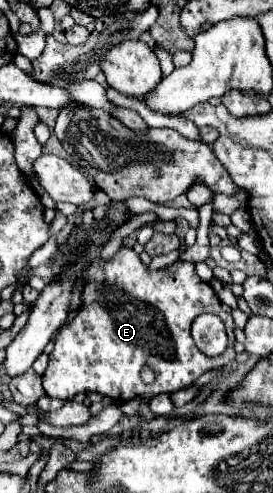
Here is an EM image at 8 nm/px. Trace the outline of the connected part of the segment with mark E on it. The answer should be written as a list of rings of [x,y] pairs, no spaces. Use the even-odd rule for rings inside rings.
[[[121,247],[115,257],[103,261],[93,259],[91,267],[83,271],[83,291],[81,291],[81,307],[77,317],[65,323],[55,335],[55,349],[49,355],[47,371],[43,373],[43,389],[49,397],[69,401],[77,393],[101,393],[109,395],[113,401],[129,401],[135,397],[153,397],[159,393],[179,391],[185,385],[191,385],[203,373],[229,365],[235,359],[235,335],[233,335],[233,317],[221,309],[221,303],[215,291],[197,277],[193,263],[177,261],[169,265],[169,269],[149,269],[141,263],[139,255],[131,247]],[[201,313],[213,313],[223,319],[227,327],[227,349],[219,357],[203,355],[191,337],[191,323]],[[149,367],[155,373],[155,381],[145,385],[141,379],[141,369]]]

